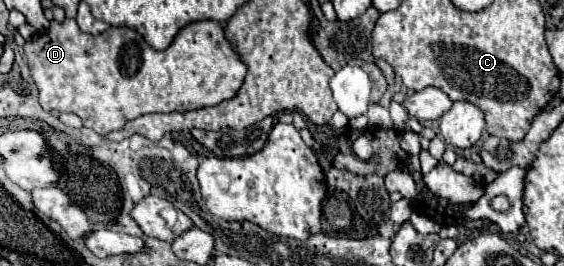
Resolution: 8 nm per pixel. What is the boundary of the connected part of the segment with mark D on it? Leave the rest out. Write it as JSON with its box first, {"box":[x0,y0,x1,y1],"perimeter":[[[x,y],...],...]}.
{"box":[23,18,247,134],"perimeter":[[[65,18],[63,22],[51,20],[47,32],[37,34],[33,40],[25,42],[23,54],[29,62],[29,74],[37,86],[39,104],[43,106],[43,110],[71,110],[83,120],[83,126],[93,128],[97,134],[119,130],[129,120],[151,112],[187,112],[215,106],[223,100],[233,98],[247,74],[247,66],[231,50],[221,24],[213,20],[193,22],[185,26],[175,34],[171,46],[163,52],[153,50],[131,28],[109,28],[99,36],[91,36],[81,32],[73,18]]]}

